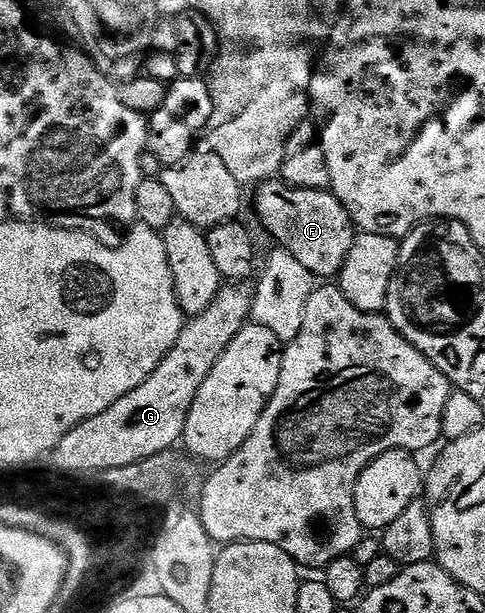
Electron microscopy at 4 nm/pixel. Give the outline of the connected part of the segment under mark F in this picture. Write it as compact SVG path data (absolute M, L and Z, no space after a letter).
M282 180L260 182L256 190L259 190L255 194L259 222L279 241L278 245L302 267L309 268L316 279L334 279L357 237L355 223L334 194L330 190L298 190Z

